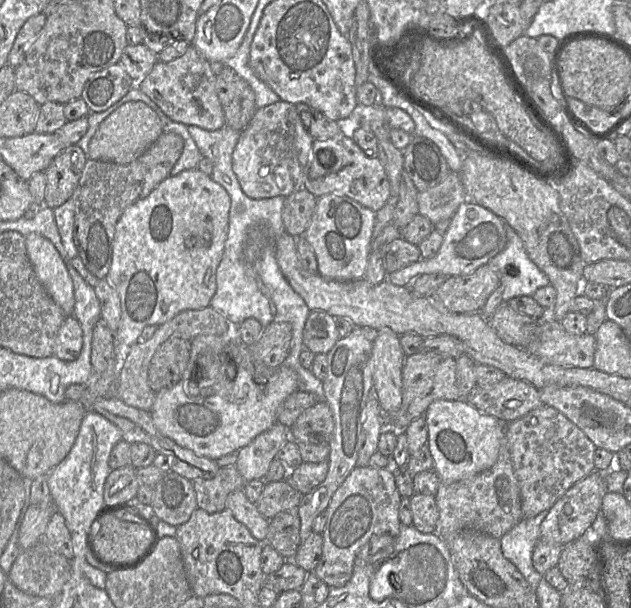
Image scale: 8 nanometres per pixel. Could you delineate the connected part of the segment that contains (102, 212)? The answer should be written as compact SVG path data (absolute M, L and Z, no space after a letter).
M163 132L139 157L127 164L87 159L81 178L73 193L74 244L86 269L99 280L107 278L113 259L113 240L116 226L123 213L135 202L147 197L170 176L184 148L183 138L172 132Z

